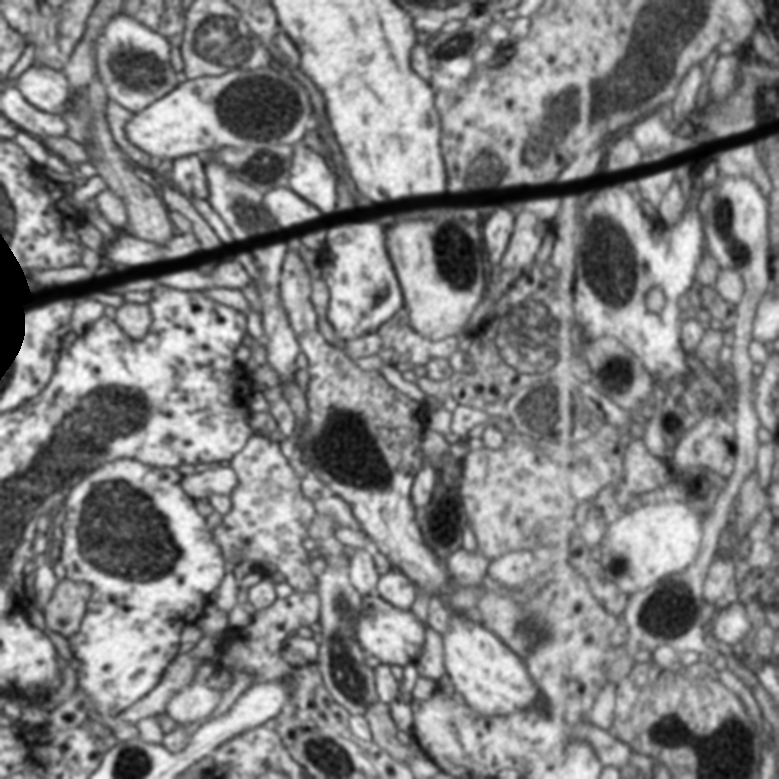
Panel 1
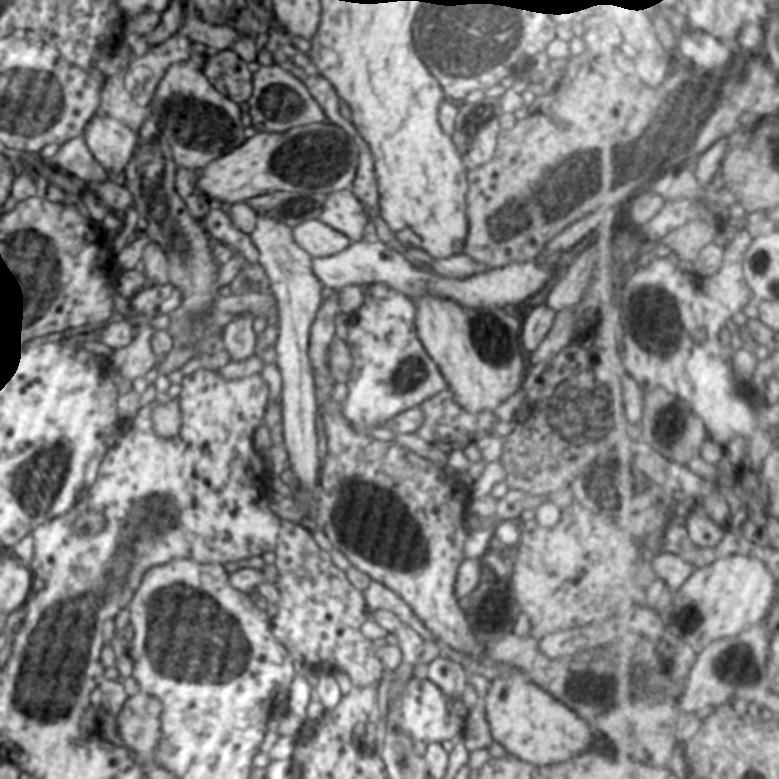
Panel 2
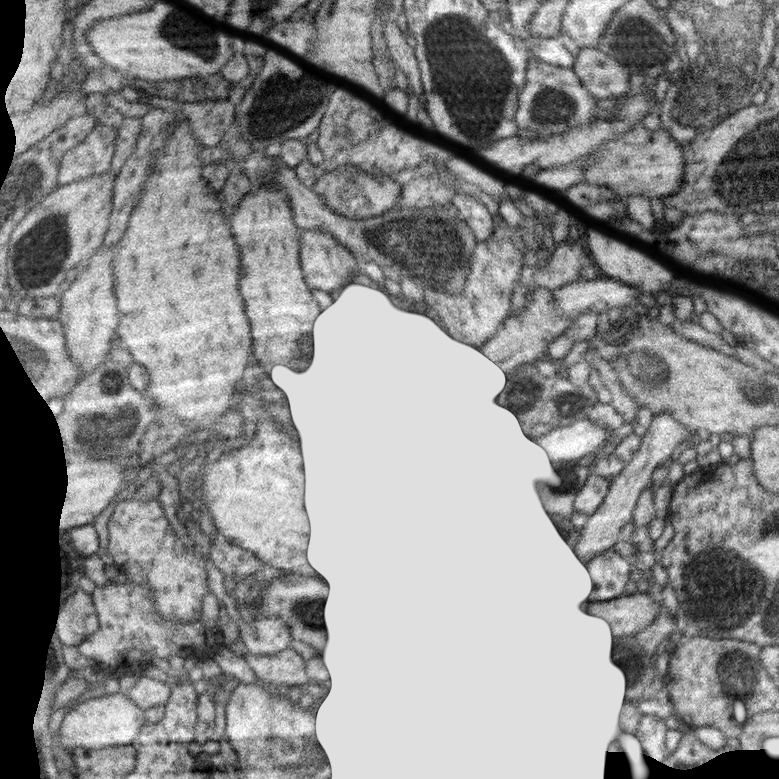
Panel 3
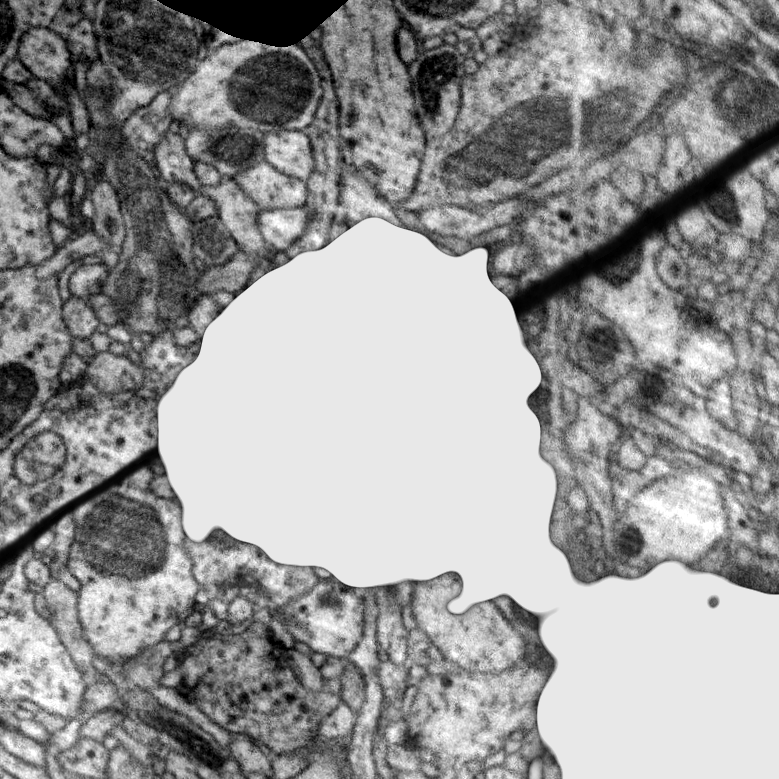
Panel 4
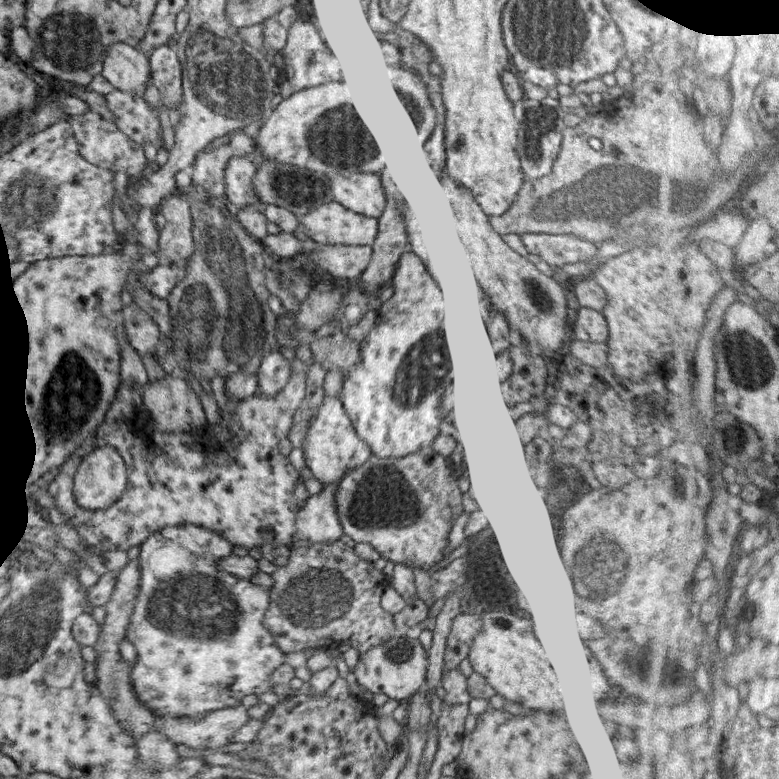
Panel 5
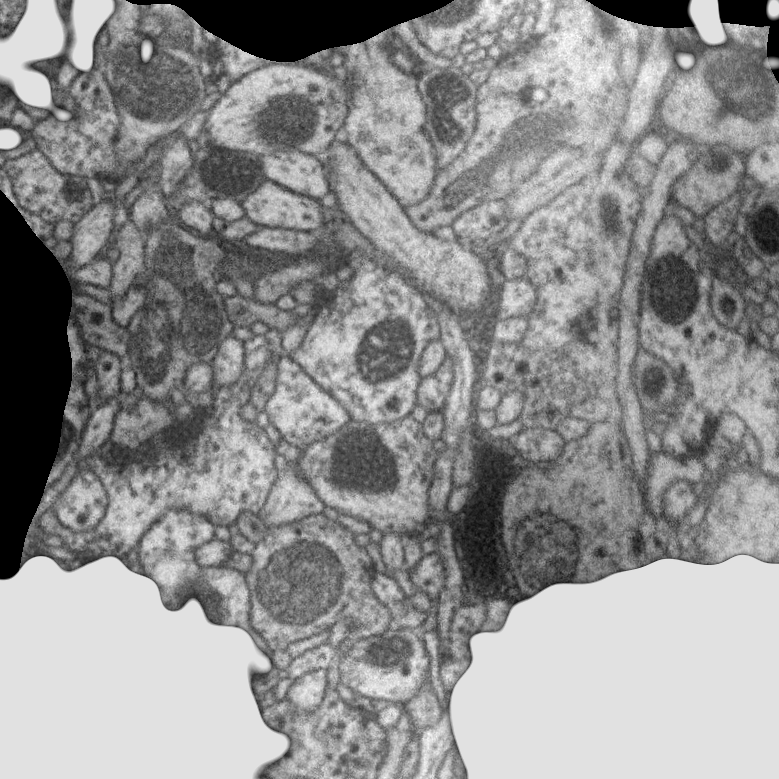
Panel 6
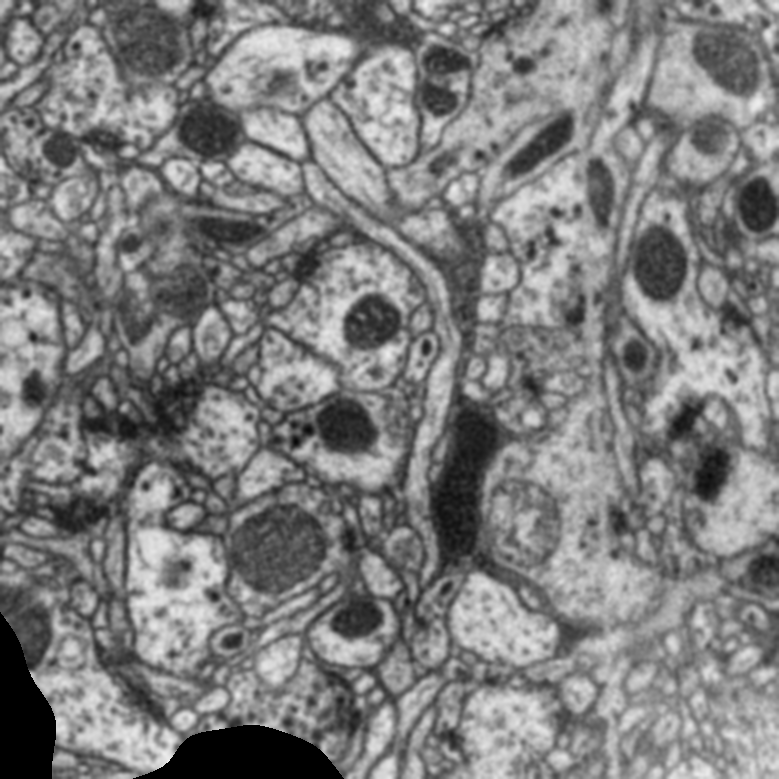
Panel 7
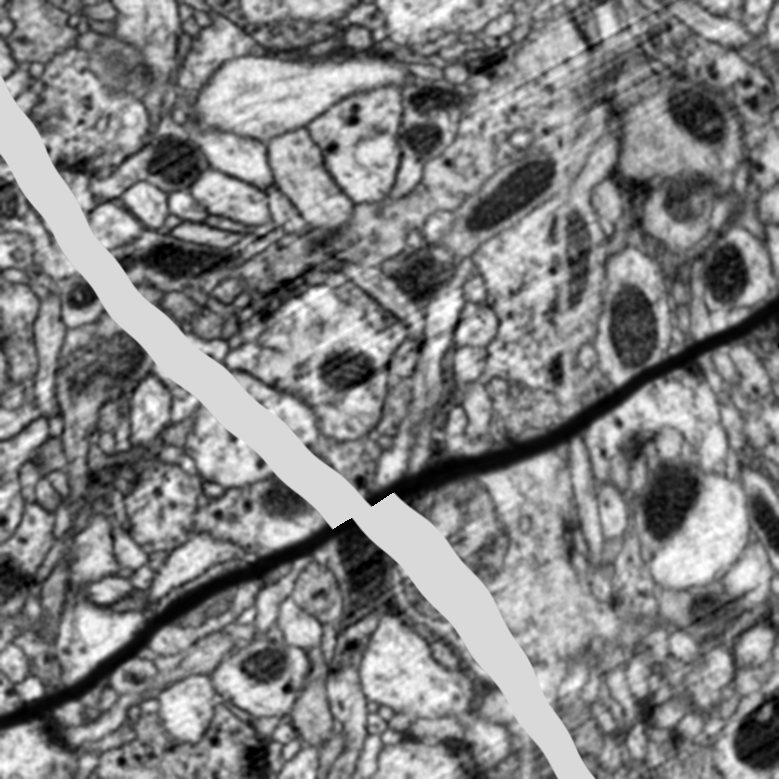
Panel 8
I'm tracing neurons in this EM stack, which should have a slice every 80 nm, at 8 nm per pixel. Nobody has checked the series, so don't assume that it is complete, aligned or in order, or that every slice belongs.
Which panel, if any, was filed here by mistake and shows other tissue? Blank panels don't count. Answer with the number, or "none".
3

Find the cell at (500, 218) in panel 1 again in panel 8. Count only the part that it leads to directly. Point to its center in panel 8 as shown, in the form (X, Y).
(478, 322)

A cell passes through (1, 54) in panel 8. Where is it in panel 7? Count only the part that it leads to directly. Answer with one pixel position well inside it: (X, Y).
(23, 44)

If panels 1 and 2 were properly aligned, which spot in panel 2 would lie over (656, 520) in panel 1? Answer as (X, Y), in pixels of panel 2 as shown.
(720, 578)

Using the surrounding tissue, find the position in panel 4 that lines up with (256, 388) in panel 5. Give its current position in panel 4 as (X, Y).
(190, 343)

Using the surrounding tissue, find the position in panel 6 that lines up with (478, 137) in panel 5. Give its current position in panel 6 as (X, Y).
(385, 128)

